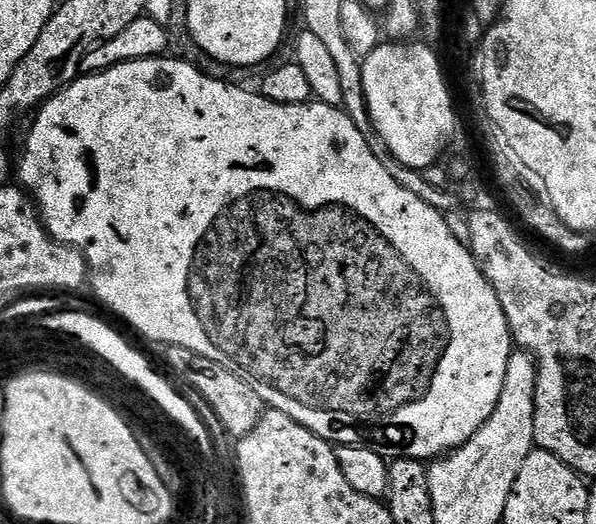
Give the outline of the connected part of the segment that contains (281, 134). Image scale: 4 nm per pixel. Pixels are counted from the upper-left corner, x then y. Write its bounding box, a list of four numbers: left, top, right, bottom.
[17,55,513,463]

